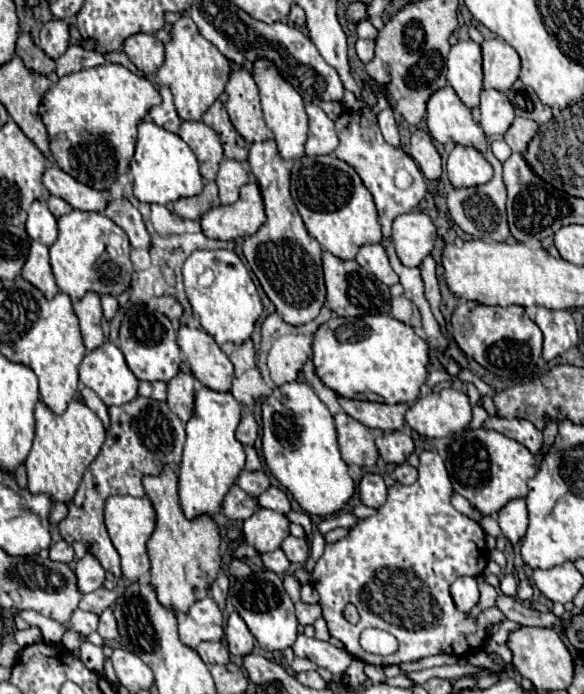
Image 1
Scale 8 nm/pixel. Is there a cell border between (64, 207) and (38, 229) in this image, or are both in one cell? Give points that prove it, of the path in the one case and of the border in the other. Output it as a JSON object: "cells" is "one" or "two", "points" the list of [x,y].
{"cells":"two","points":[[47,205],[48,210],[50,210],[50,212],[52,212],[52,214],[57,219]]}

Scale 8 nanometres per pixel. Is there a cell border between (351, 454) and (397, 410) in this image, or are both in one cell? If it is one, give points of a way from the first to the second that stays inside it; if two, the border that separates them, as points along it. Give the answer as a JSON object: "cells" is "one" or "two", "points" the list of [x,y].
{"cells":"two","points":[[344,412],[354,418],[354,420],[364,424],[364,426],[380,429],[383,432]]}

